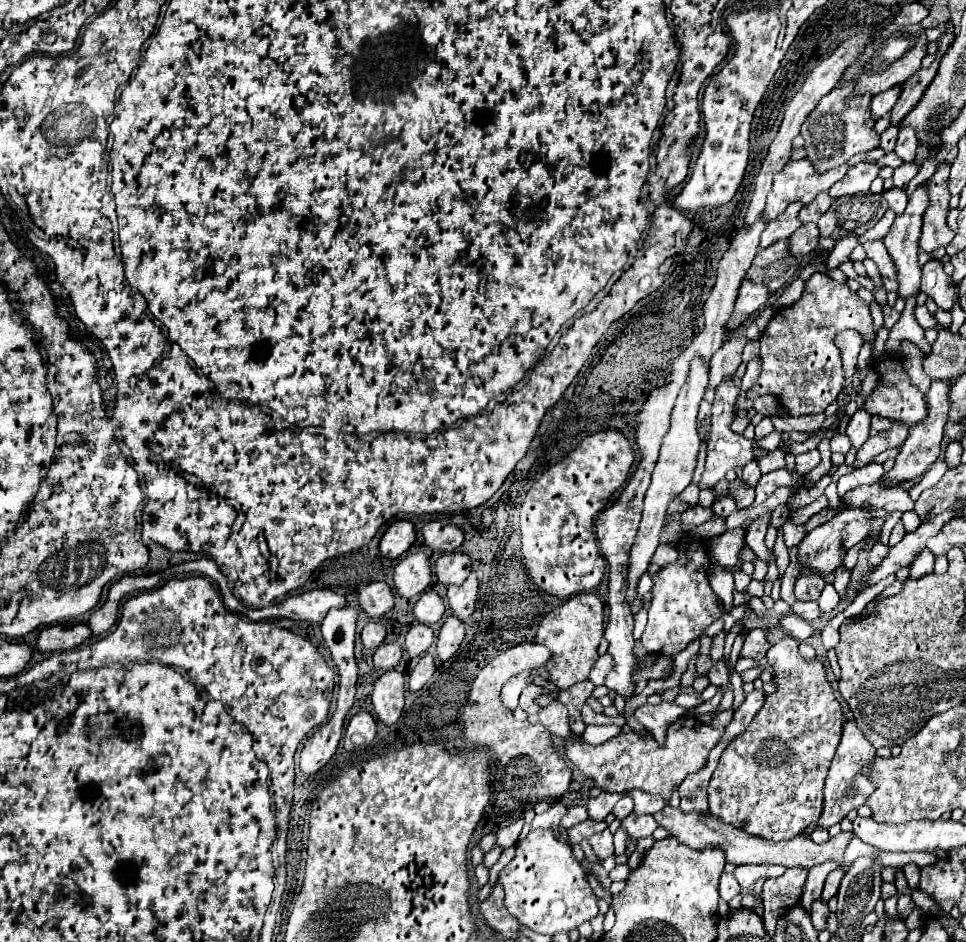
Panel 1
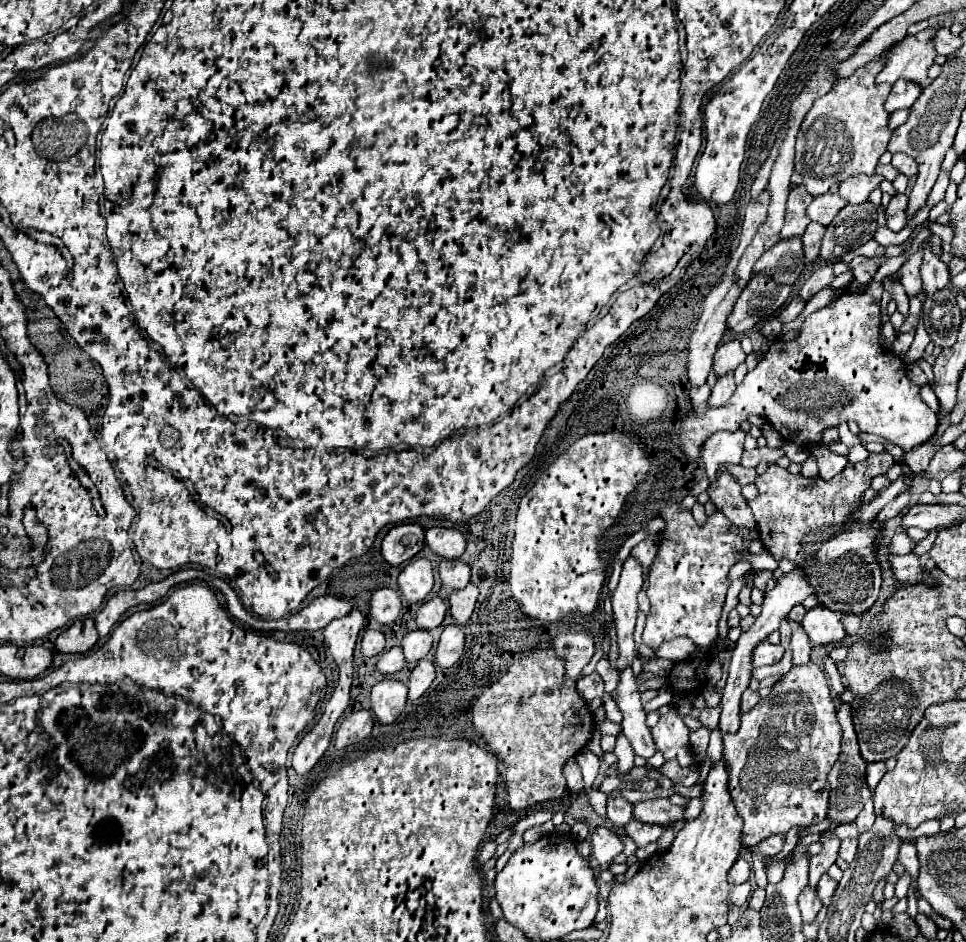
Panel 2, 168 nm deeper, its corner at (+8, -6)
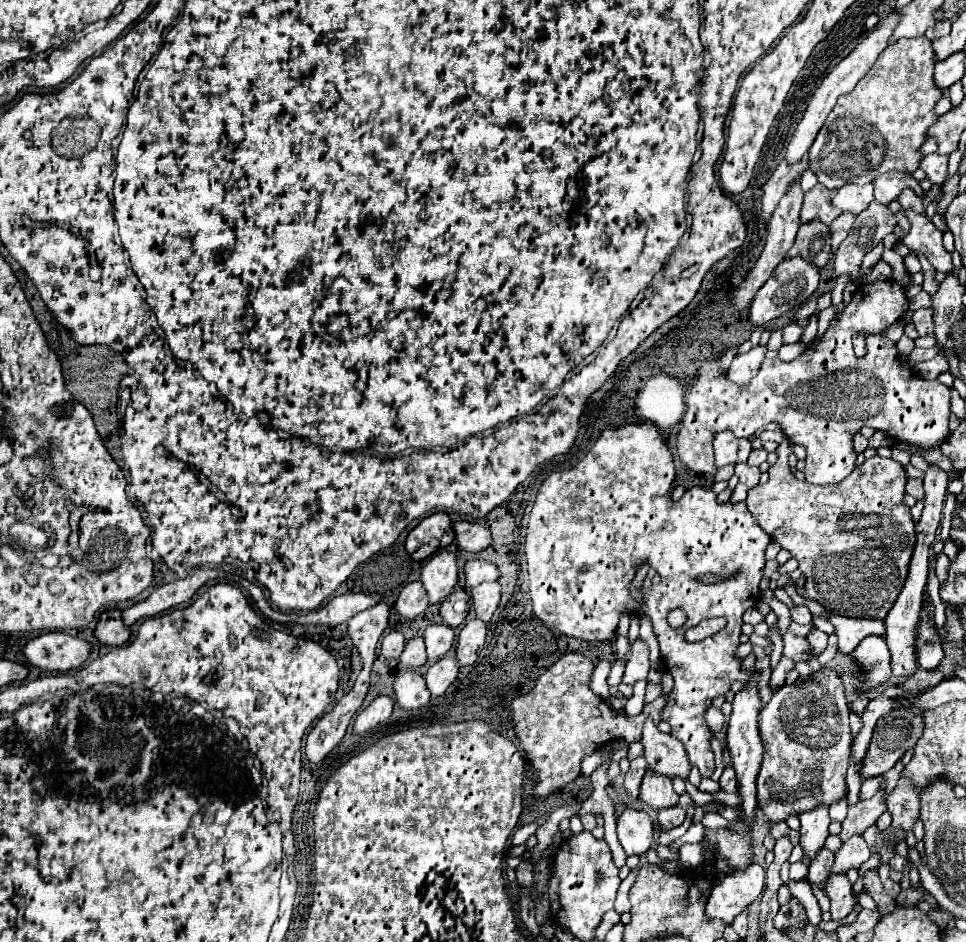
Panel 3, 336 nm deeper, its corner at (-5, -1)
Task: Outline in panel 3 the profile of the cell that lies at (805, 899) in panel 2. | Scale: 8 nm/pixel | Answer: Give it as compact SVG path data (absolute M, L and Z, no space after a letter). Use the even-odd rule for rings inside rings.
M822 848L808 868L808 882L818 888L824 888L830 878L830 866L834 866L834 854Z

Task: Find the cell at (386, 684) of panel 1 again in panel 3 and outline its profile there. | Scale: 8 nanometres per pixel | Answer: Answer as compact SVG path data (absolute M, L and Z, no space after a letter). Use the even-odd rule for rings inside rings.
M402 672L394 680L394 698L404 710L416 710L430 702L424 676L418 672Z

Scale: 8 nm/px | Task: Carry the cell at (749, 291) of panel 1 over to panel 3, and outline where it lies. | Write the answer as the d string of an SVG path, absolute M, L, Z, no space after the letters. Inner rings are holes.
M800 256L782 260L778 264L778 270L774 270L774 274L762 286L762 290L758 290L758 294L756 294L756 298L754 298L752 306L750 306L750 320L752 320L752 324L754 326L764 326L770 320L794 310L796 306L806 302L816 292L818 282L820 282L820 272L810 262L802 260Z

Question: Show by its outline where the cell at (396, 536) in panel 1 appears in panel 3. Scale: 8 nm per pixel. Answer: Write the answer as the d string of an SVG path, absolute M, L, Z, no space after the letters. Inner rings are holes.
M444 512L424 518L406 538L406 552L412 560L424 560L454 540L450 518Z

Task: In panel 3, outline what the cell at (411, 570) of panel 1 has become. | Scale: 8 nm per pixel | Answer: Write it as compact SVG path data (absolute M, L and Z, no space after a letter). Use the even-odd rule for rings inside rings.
M438 552L430 556L420 570L420 582L430 598L430 604L442 602L458 582L456 556L450 552Z

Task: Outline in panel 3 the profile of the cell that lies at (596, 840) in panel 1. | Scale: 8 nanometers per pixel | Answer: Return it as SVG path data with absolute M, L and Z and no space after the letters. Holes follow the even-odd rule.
M626 808L618 816L618 840L626 854L644 854L652 844L654 822L644 810Z

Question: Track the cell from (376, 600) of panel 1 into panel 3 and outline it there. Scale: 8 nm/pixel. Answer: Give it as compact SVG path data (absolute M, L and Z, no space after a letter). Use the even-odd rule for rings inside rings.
M408 582L402 586L394 608L402 618L416 618L428 608L428 604L430 602L428 602L428 596L426 596L422 584L420 582Z

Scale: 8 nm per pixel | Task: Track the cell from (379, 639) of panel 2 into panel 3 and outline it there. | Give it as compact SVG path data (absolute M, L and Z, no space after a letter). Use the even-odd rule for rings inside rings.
M392 630L382 638L382 646L380 646L382 656L398 658L402 654L402 648L404 648L404 636L398 630Z

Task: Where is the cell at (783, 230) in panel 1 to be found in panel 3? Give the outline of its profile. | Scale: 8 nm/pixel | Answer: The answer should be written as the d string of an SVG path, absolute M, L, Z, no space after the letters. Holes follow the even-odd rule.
M816 184L804 196L800 222L820 220L822 224L830 224L840 214L840 210L832 206L832 198L834 198L834 190L828 190L826 186Z

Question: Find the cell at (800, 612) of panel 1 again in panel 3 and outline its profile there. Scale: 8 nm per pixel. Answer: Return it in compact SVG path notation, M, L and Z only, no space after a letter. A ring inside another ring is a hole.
M830 614L828 620L836 628L838 636L838 650L844 654L850 654L856 650L856 646L868 636L878 634L884 636L884 620L870 620L870 618L846 618L840 614Z

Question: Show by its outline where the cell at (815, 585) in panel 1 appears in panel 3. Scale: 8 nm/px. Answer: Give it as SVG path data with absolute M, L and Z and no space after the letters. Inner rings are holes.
M814 628L814 630L808 634L806 639L810 644L810 652L819 655L827 646L828 634L824 634L824 632L820 632L818 628Z

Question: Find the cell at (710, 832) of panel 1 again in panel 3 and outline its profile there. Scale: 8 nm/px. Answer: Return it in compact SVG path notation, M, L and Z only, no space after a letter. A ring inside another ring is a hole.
M646 772L640 788L640 800L648 804L652 810L662 810L662 808L676 806L678 796L672 790L670 778L658 772Z

